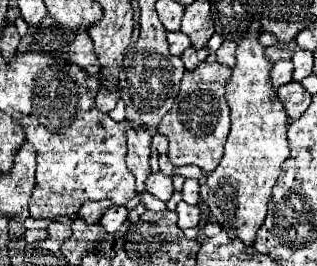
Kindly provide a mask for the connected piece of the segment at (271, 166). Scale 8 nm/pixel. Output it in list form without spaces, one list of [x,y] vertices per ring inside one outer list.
[[[255,16],[247,34],[237,44],[237,64],[231,68],[231,78],[227,80],[231,134],[225,142],[225,152],[219,166],[207,174],[207,204],[211,214],[217,222],[227,222],[225,230],[235,232],[237,238],[249,248],[265,220],[267,202],[281,172],[281,164],[289,158],[287,112],[283,110],[283,102],[279,102],[277,90],[271,84],[269,72],[273,64],[265,58],[265,46],[259,44],[261,32],[259,16]]]

